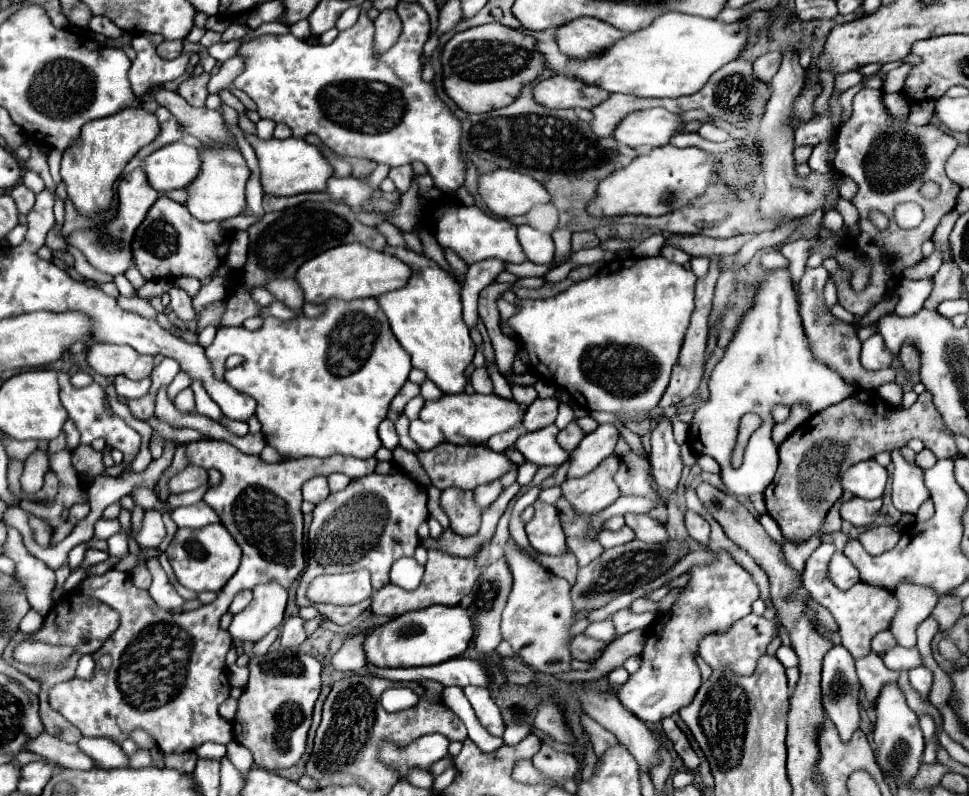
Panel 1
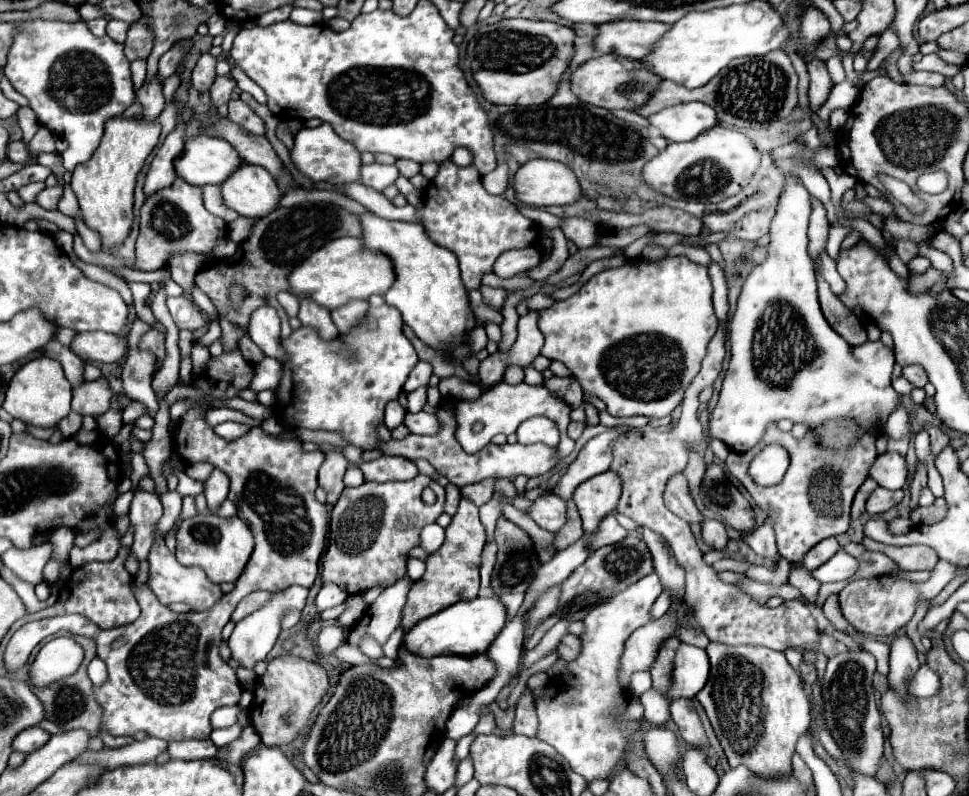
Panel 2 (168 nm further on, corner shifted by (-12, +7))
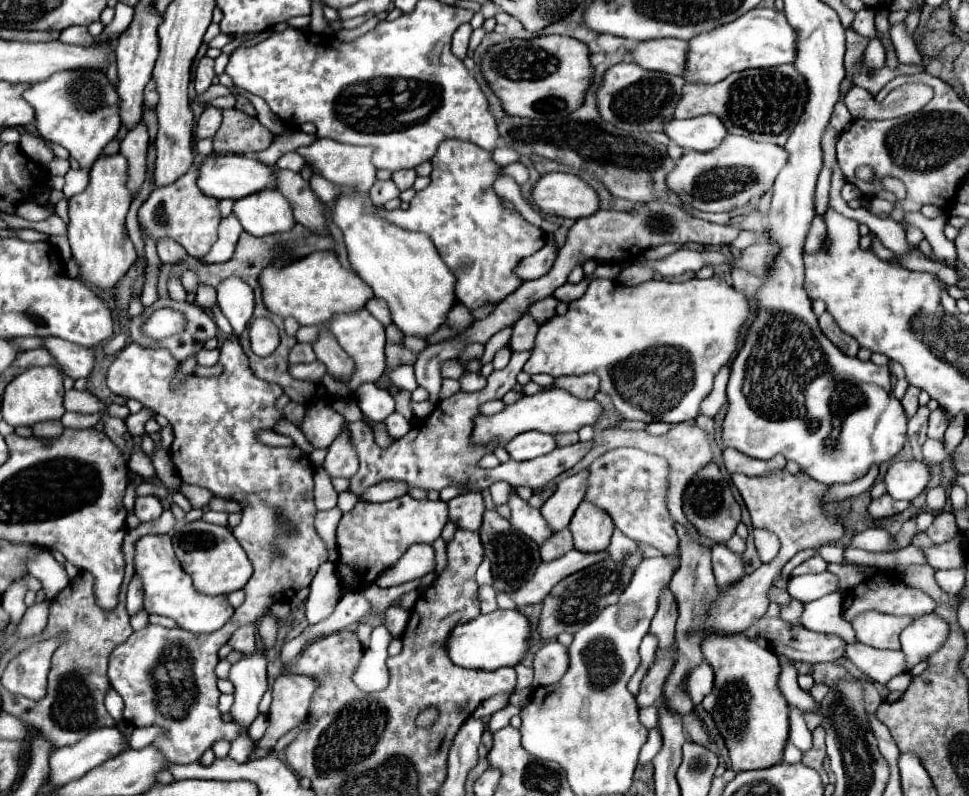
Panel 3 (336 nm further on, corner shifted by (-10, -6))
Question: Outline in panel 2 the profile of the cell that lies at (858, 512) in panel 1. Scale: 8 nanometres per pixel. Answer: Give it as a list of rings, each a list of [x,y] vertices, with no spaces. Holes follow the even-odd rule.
[[[876,487],[874,493],[872,493],[872,495],[868,497],[868,501],[866,501],[866,513],[868,513],[870,517],[880,515],[880,513],[884,513],[884,511],[896,507],[896,505],[902,501],[902,497],[904,497],[902,491],[888,491],[888,489],[884,489],[884,487]]]

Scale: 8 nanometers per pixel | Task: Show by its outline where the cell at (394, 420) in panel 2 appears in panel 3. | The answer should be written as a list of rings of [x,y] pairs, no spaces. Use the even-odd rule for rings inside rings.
[[[362,384],[356,390],[356,396],[358,396],[360,410],[370,420],[382,422],[386,416],[390,416],[390,412],[394,412],[394,398],[392,398],[392,394],[388,390],[376,388],[374,384]]]

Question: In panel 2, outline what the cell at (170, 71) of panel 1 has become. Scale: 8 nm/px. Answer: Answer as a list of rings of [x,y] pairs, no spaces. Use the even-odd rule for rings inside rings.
[[[156,75],[150,81],[144,81],[144,85],[136,91],[138,103],[144,105],[144,113],[140,115],[142,119],[156,119],[160,111],[164,109],[164,95],[162,95],[162,77]]]

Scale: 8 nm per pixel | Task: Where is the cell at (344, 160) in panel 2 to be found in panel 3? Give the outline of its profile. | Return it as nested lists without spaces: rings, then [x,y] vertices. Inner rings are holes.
[[[318,138],[314,144],[299,147],[296,152],[300,156],[304,156],[306,162],[312,164],[314,172],[318,172],[320,176],[326,176],[330,182],[334,182],[336,186],[342,186],[346,190],[368,192],[372,188],[372,184],[376,182],[376,168],[372,164],[374,146],[350,146],[350,144],[332,142],[330,138]]]

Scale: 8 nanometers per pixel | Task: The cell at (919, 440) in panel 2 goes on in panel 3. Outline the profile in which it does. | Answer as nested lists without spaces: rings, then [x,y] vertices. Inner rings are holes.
[[[926,440],[924,444],[924,462],[928,464],[938,464],[948,458],[948,452],[944,450],[942,440]]]

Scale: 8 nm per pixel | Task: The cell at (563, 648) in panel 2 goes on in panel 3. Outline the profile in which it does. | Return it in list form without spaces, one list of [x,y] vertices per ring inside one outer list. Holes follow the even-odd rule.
[[[558,642],[542,646],[534,656],[534,688],[556,684],[568,670],[568,648]]]

